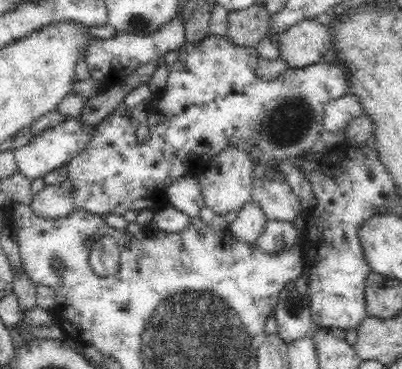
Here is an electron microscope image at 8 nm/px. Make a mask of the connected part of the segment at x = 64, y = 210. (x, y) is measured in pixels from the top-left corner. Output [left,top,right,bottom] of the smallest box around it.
[29,184,74,219]

